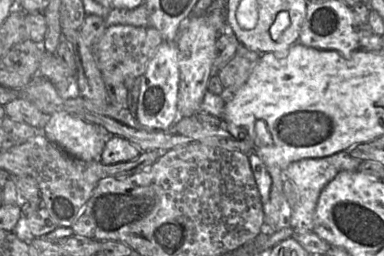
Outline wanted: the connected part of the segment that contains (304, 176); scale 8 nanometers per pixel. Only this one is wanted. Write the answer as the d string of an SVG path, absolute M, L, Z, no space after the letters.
M340 151L322 158L304 158L290 163L284 170L284 178L290 180L295 192L295 204L291 210L291 228L296 233L313 232L314 215L322 189L341 171L356 171L362 160L353 158L348 151Z

